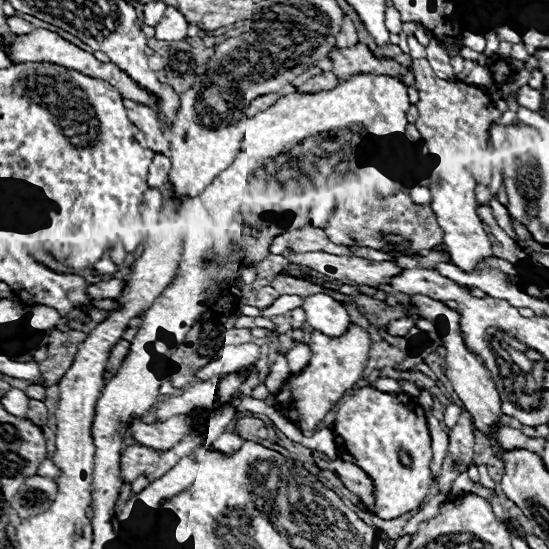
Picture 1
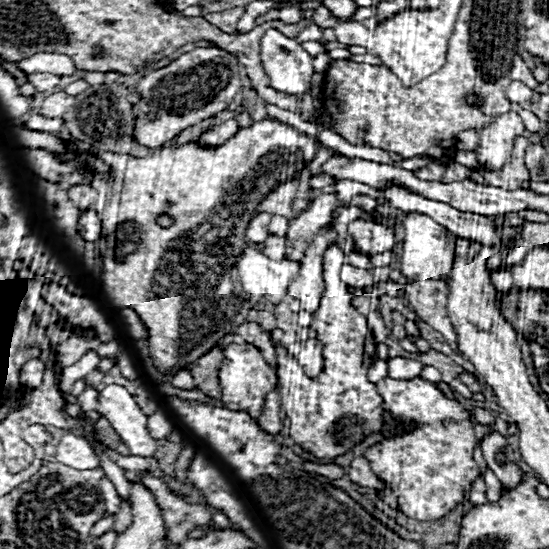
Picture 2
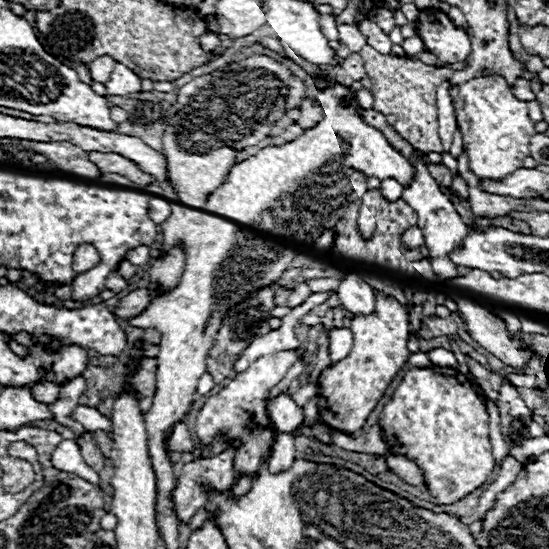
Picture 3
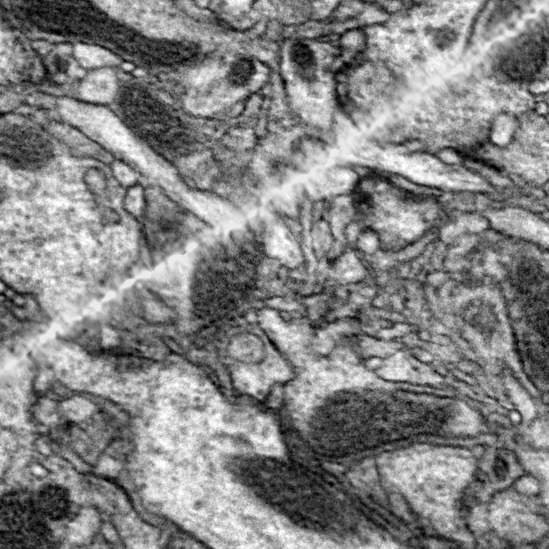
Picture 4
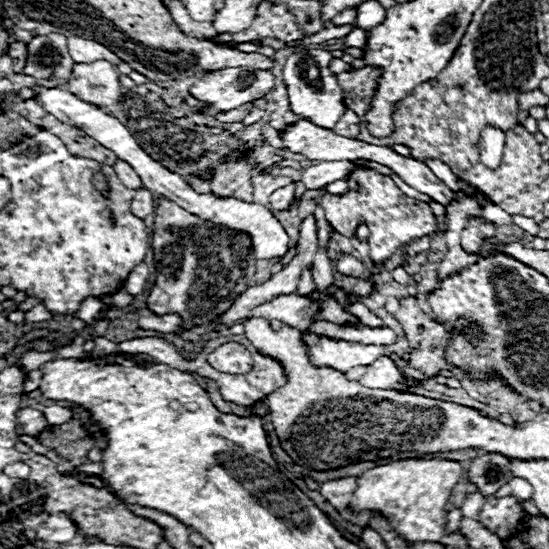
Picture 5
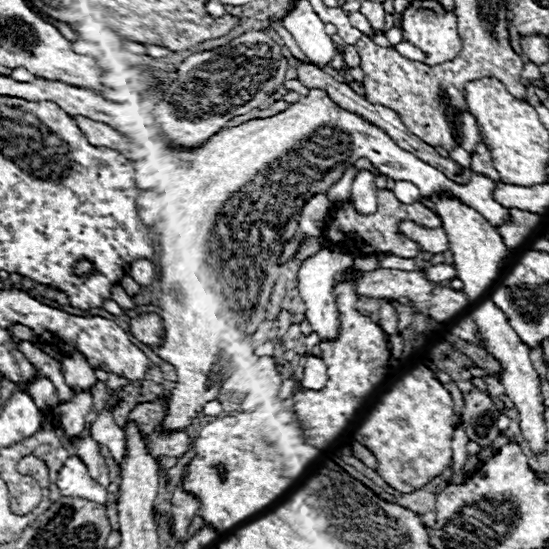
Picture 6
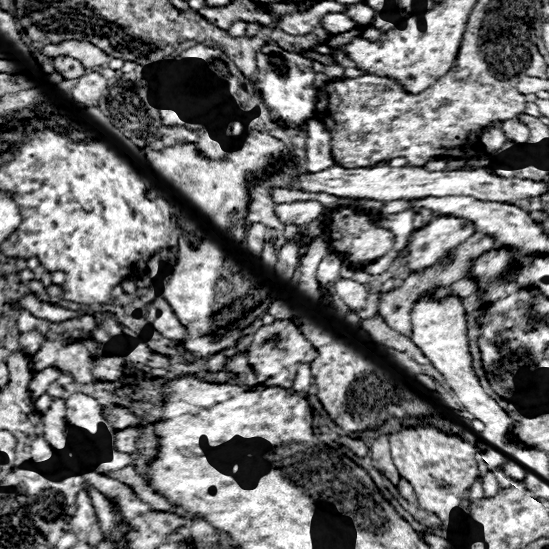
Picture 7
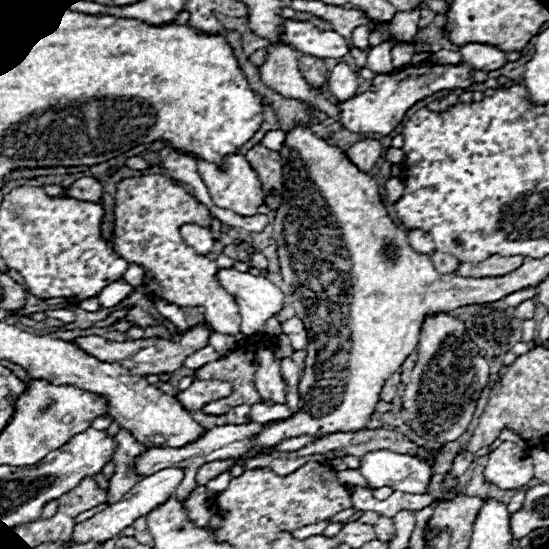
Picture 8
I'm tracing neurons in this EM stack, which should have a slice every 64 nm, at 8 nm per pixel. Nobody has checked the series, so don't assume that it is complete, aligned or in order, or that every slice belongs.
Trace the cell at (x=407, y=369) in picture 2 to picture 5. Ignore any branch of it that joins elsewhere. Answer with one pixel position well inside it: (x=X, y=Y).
(x=323, y=352)

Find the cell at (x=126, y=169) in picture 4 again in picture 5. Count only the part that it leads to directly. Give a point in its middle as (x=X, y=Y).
(x=131, y=179)

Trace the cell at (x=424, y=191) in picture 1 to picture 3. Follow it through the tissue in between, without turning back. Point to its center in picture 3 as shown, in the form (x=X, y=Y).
(x=390, y=189)

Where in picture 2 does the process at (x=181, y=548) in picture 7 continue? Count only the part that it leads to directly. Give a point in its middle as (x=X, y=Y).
(x=226, y=541)

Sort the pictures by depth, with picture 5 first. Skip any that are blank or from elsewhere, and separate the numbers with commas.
5, 4, 7, 2, 8, 6, 3, 1

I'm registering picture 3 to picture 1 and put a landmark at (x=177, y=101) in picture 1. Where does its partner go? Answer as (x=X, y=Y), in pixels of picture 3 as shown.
(x=156, y=141)

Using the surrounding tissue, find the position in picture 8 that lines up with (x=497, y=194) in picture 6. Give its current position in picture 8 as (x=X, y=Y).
(x=169, y=480)

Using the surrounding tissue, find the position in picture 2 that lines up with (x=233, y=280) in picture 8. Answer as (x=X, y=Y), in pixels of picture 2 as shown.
(x=312, y=304)

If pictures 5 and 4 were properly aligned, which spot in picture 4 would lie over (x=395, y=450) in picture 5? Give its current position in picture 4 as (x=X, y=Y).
(x=413, y=441)

